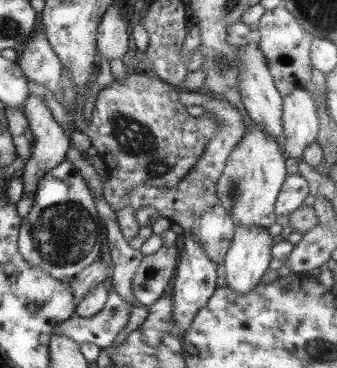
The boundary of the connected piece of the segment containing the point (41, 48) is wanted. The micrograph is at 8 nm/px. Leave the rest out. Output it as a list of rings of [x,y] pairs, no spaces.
[[[39,25],[26,48],[18,52],[17,62],[26,77],[40,86],[46,86],[52,93],[59,94],[63,64],[45,34],[44,26]]]

